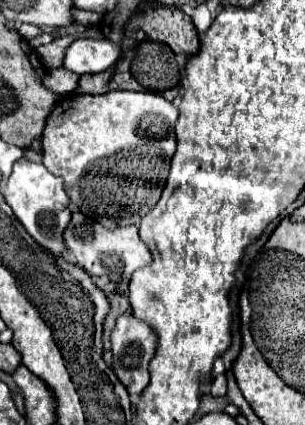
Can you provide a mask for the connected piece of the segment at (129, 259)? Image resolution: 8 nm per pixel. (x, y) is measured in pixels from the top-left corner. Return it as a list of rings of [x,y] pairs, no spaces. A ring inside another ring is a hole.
[[[72,213],[70,225],[64,233],[66,249],[74,257],[78,265],[82,265],[90,275],[106,275],[112,281],[128,279],[136,269],[150,263],[150,251],[138,237],[138,227],[118,227],[118,229],[104,229],[96,221],[84,217],[82,213]]]

